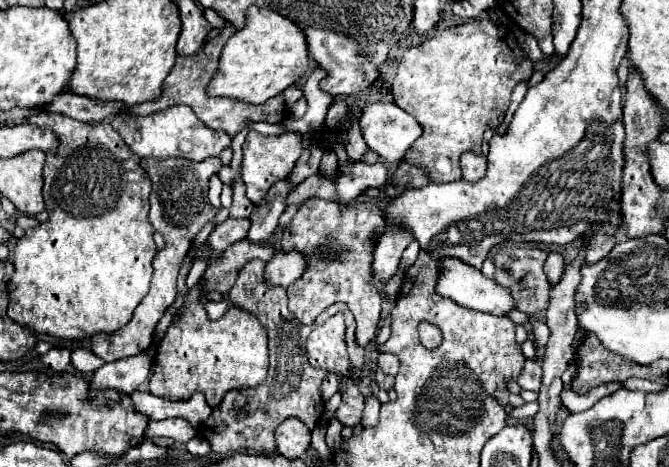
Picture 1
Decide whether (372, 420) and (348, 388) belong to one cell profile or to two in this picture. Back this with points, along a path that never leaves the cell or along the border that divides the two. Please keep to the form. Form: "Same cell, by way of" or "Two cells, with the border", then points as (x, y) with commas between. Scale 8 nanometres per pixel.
Two cells, with the border (361, 424), (363, 418), (363, 411), (365, 408), (366, 396)

